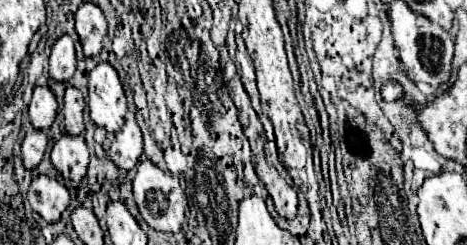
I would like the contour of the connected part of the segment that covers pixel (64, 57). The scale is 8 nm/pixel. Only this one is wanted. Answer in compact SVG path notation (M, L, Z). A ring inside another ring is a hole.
M61 35L49 55L49 75L55 81L69 81L75 73L75 41L71 35Z

